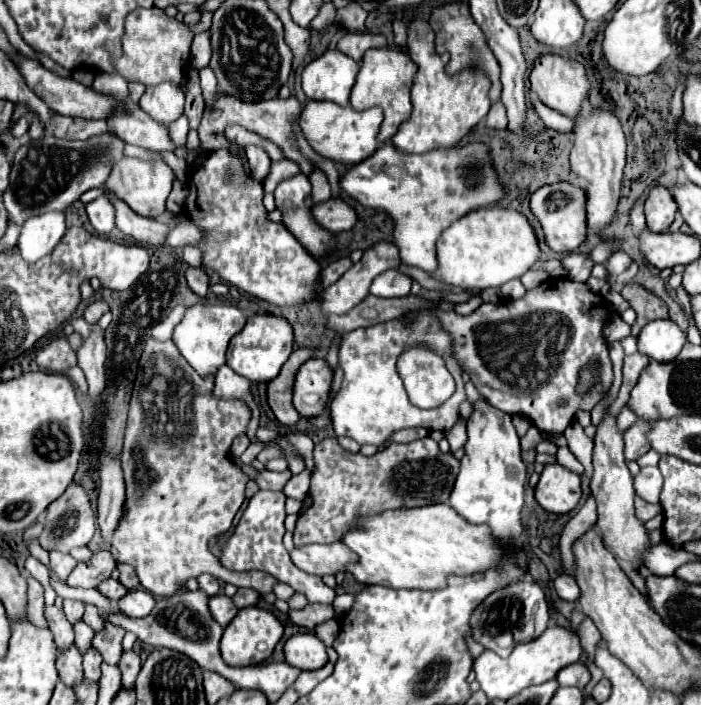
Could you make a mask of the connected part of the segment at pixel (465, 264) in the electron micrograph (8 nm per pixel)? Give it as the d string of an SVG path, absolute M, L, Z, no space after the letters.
M481 208L465 214L443 230L437 240L439 268L431 276L451 288L483 290L521 278L537 260L539 244L523 214L507 208Z

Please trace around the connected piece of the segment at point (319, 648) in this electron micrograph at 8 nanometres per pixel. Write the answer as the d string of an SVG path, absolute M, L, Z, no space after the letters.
M297 632L285 642L287 664L299 670L317 670L327 664L327 648L313 632Z

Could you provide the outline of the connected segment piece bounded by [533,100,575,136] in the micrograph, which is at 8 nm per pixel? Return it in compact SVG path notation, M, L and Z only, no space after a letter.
M533 102L533 106L535 106L535 112L539 114L539 118L545 122L545 126L547 128L553 128L553 130L557 130L557 132L561 132L561 134L569 134L569 136L573 136L573 120L569 120L569 118L565 118L565 116L561 116L561 114L557 114L557 112L553 112L551 108L547 108L545 104L541 104L541 102Z

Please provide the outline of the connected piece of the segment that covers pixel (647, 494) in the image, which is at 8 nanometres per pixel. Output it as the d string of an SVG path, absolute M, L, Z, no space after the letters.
M657 466L641 468L641 472L635 478L635 492L651 504L659 504L661 486L663 486L663 478L661 478L661 472Z

